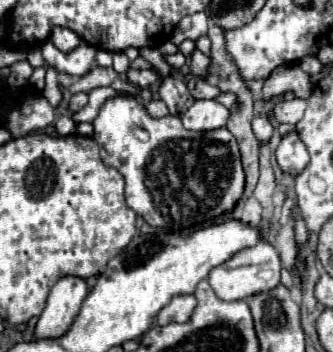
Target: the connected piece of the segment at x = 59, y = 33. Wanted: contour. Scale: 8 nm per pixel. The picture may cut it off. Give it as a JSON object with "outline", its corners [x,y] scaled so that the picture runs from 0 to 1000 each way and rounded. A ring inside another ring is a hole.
{"outline":[[[162,77],[156,99],[150,99],[150,116],[156,116],[180,145],[192,145],[192,151],[228,139],[228,134],[246,122],[246,111],[240,111],[222,88],[192,82],[192,77]]]}

